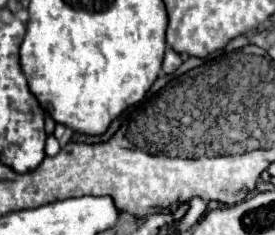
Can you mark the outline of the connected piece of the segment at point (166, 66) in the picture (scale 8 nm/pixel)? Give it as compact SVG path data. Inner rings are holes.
M168 48L168 50L166 50L166 56L164 56L162 70L164 70L166 74L172 74L180 64L182 64L182 56L180 56L178 52L174 52L172 48Z

